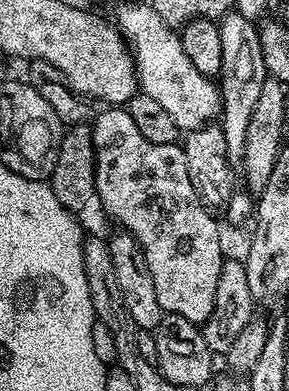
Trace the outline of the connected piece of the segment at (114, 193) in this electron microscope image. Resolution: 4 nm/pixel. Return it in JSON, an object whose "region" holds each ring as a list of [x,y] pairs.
{"region":[[[106,107],[103,110],[92,121],[97,204],[102,204],[103,211],[115,217],[120,223],[118,225],[131,233],[143,249],[163,314],[184,315],[184,319],[200,327],[208,315],[212,315],[212,307],[216,303],[216,282],[220,279],[220,267],[224,260],[222,233],[210,214],[213,212],[203,205],[201,197],[192,187],[192,179],[188,179],[188,167],[181,144],[148,143],[148,139],[140,135],[136,123],[132,123],[132,115],[128,115],[125,108]]]}

